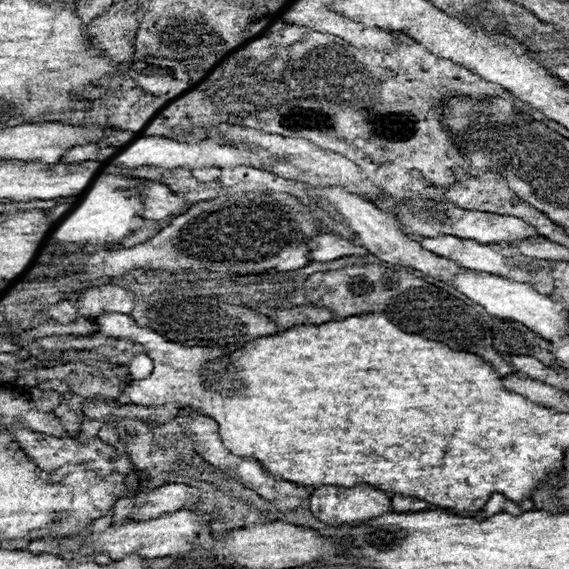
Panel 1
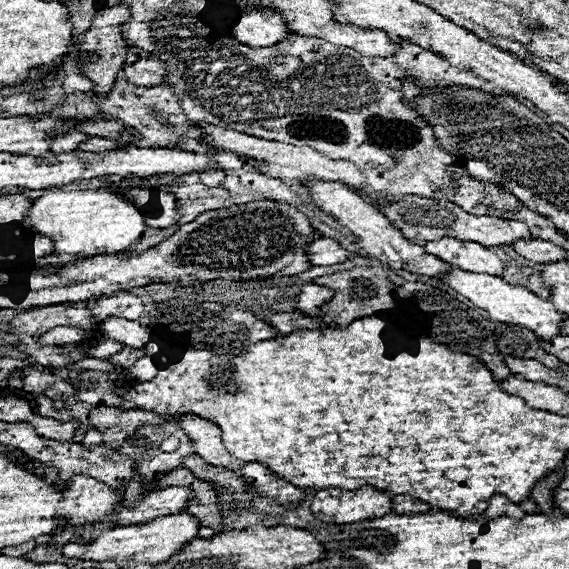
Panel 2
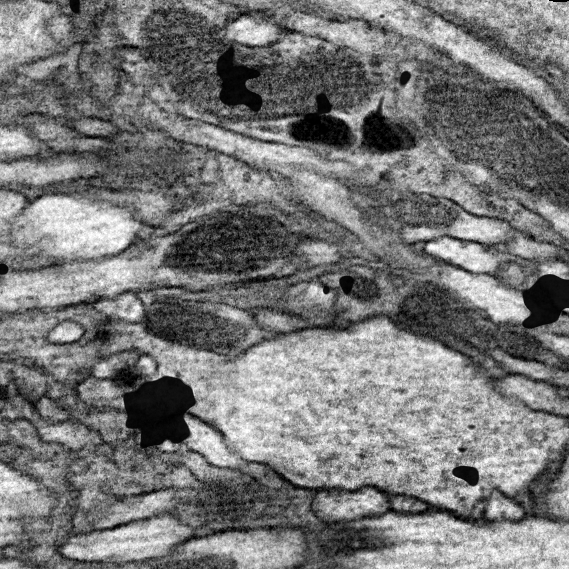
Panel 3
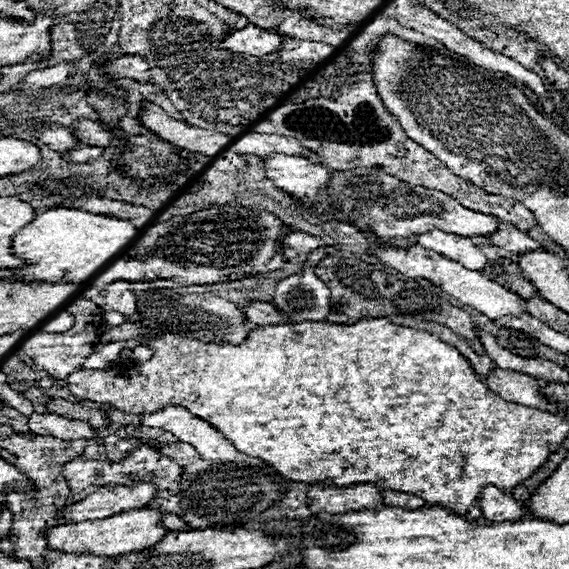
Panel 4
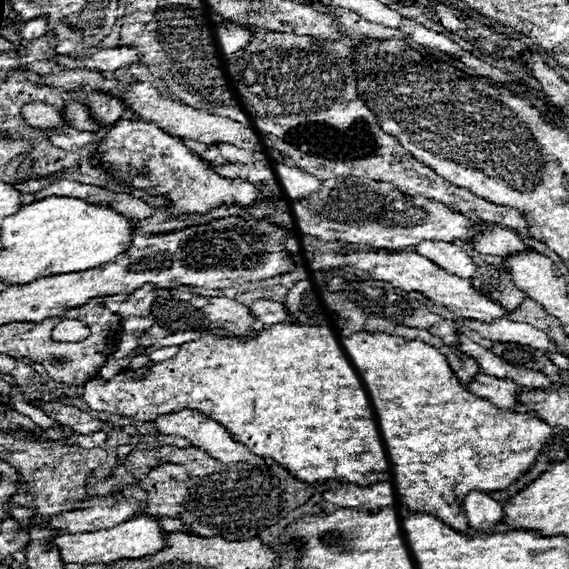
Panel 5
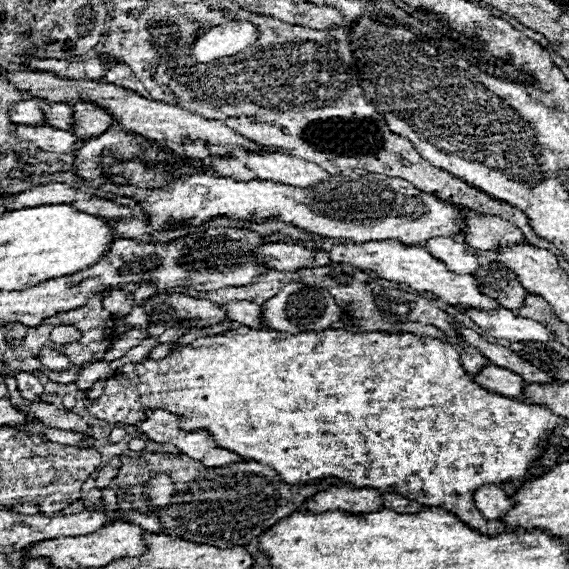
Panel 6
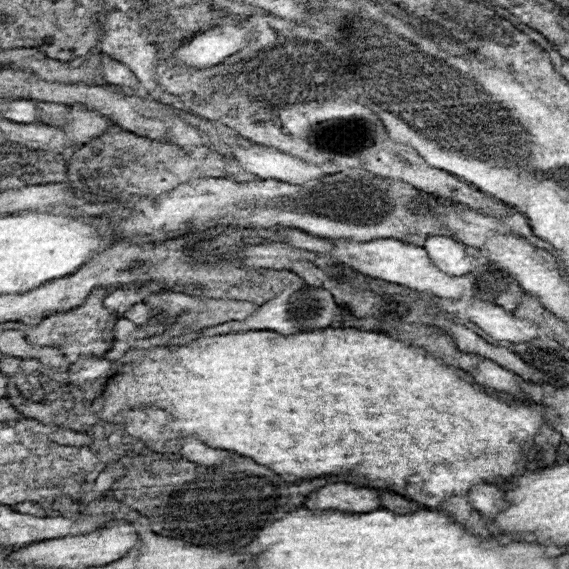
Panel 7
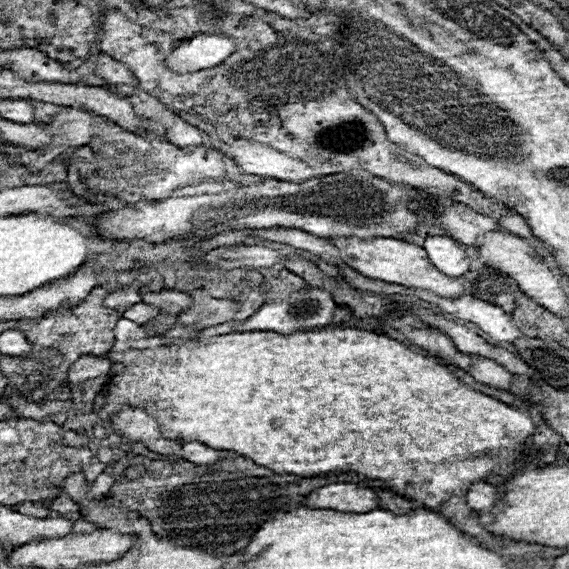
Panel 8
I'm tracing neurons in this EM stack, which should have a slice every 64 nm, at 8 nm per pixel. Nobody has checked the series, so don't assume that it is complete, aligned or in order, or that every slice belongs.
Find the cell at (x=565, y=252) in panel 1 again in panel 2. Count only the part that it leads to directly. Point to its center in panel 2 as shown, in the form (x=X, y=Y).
(x=537, y=251)

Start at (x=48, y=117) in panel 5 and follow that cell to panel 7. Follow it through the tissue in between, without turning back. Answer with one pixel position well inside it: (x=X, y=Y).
(x=25, y=111)

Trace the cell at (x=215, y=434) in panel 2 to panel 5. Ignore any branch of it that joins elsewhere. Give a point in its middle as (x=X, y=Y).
(x=205, y=433)

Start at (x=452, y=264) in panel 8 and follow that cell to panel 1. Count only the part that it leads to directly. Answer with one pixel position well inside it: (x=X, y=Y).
(x=477, y=258)

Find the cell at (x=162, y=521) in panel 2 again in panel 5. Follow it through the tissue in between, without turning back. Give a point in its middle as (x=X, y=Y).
(x=135, y=538)

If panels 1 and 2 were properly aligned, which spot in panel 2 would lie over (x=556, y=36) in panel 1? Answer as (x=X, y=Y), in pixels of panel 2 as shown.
(x=561, y=41)

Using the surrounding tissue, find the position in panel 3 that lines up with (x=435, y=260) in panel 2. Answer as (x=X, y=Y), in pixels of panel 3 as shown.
(x=435, y=260)

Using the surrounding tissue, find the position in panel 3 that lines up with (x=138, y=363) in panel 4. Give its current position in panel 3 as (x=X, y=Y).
(x=146, y=371)

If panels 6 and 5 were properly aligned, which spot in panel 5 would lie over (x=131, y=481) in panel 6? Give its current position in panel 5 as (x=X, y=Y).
(x=139, y=478)

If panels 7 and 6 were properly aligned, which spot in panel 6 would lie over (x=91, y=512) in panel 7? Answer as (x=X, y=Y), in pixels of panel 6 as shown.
(x=91, y=512)

